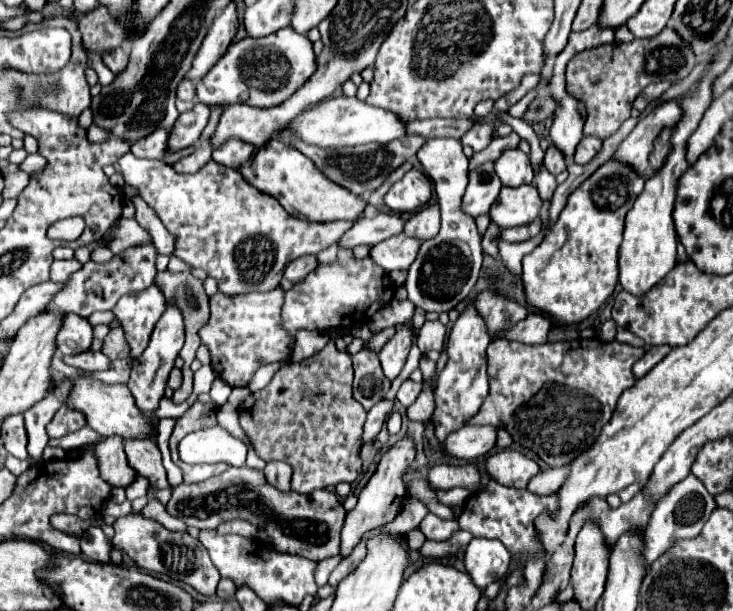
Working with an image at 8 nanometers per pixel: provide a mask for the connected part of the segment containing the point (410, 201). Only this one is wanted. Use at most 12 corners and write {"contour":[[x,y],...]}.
{"contour":[[410,169],[388,189],[394,213],[412,213],[430,201],[432,183]]}

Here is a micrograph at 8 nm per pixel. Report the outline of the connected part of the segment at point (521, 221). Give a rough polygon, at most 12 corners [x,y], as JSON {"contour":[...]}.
{"contour":[[534,185],[502,187],[490,209],[500,227],[534,221],[542,201]]}

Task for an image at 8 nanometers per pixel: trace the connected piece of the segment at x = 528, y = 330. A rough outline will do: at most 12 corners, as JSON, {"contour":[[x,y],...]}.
{"contour":[[530,313],[504,337],[520,343],[546,343],[552,323]]}

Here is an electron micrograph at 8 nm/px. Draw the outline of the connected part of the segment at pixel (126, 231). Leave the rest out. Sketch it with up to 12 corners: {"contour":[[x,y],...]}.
{"contour":[[118,219],[110,251],[152,245],[136,219]]}

